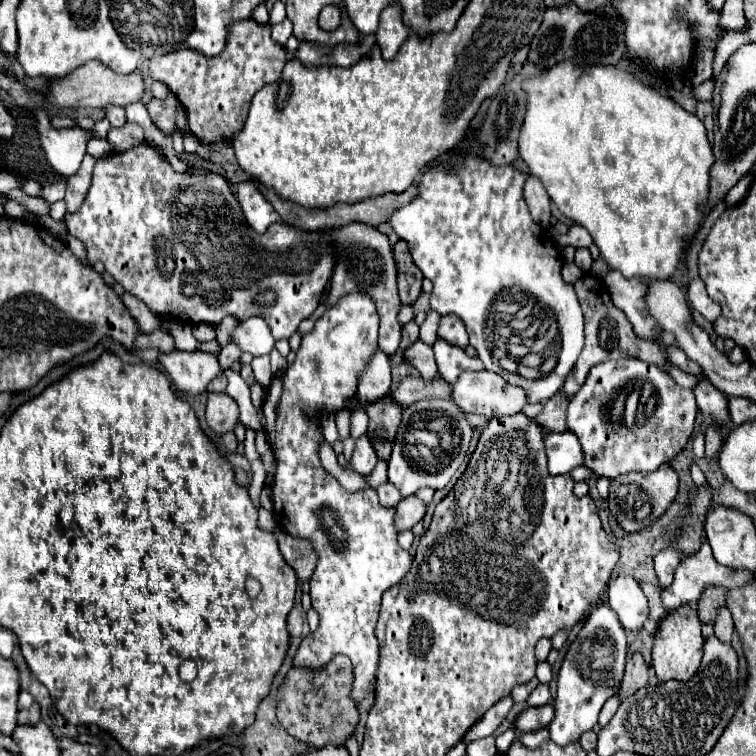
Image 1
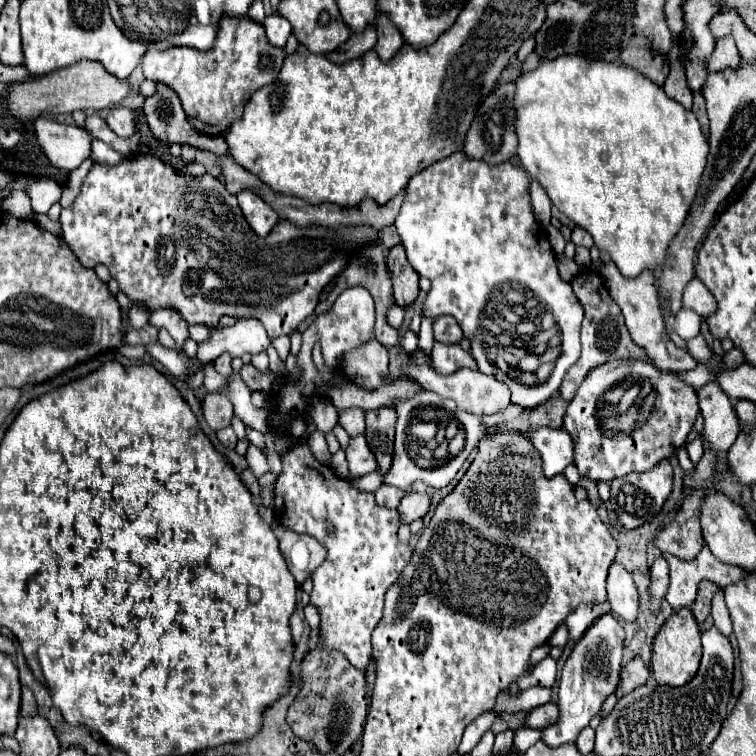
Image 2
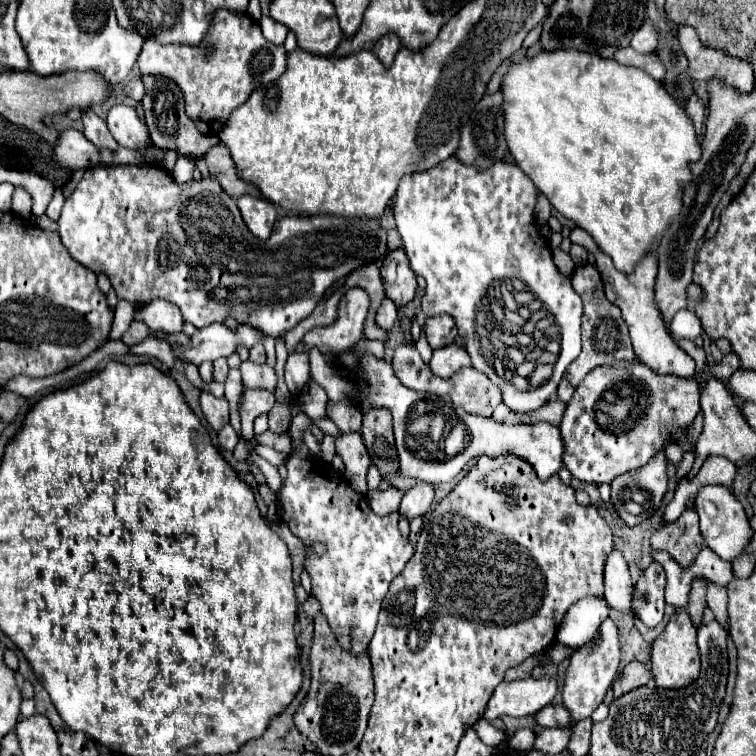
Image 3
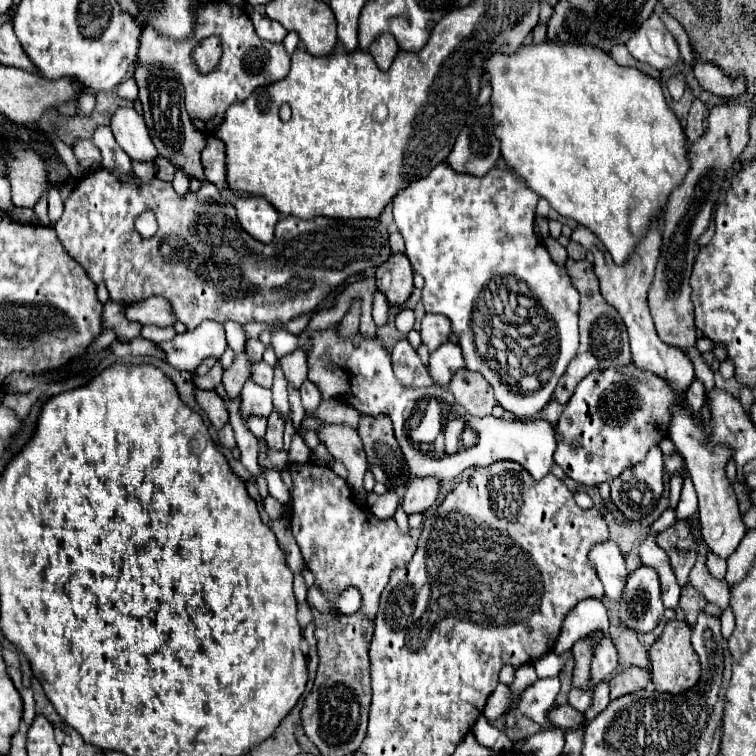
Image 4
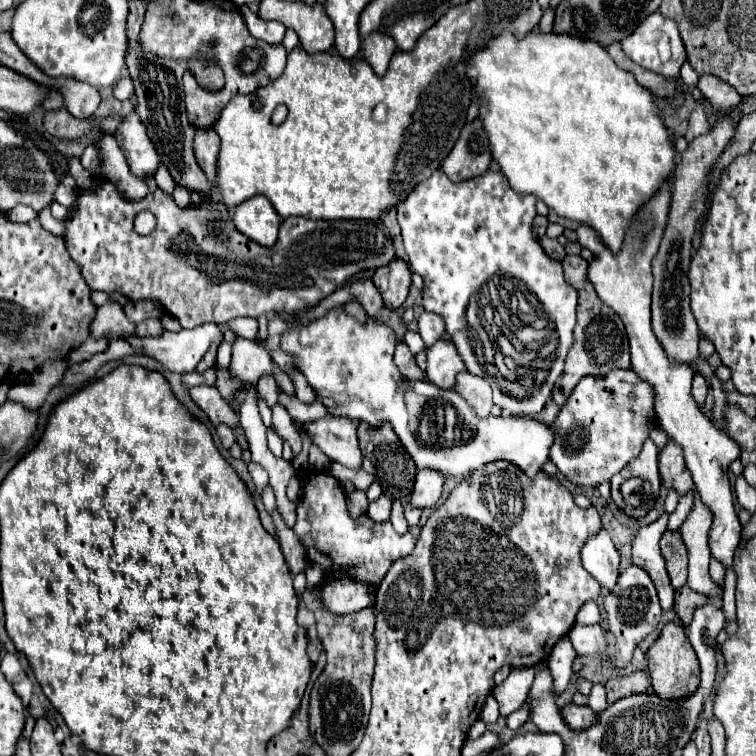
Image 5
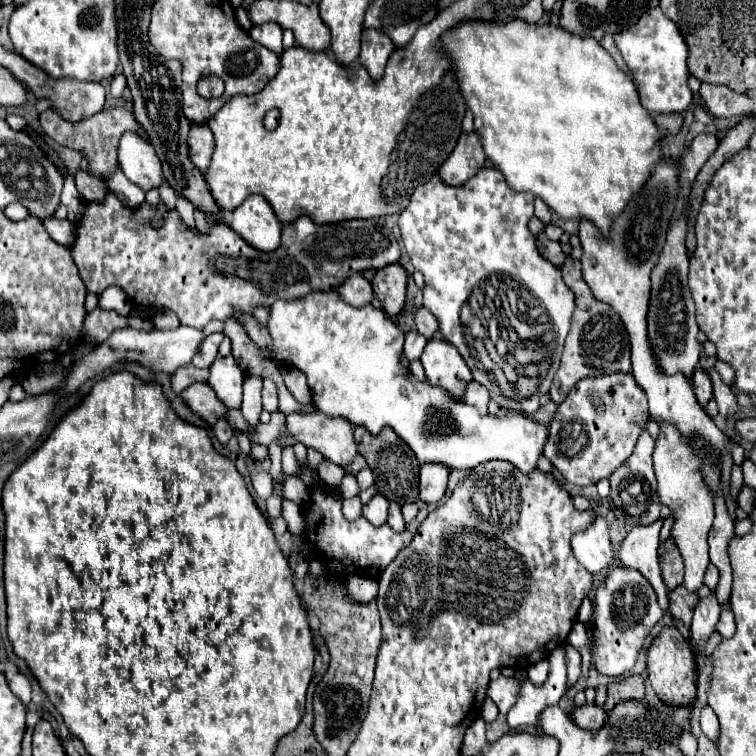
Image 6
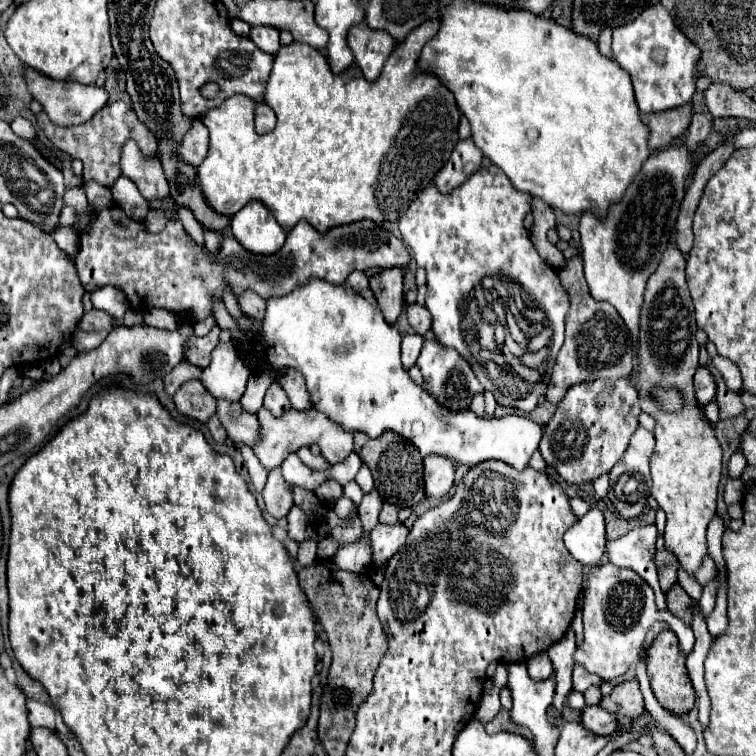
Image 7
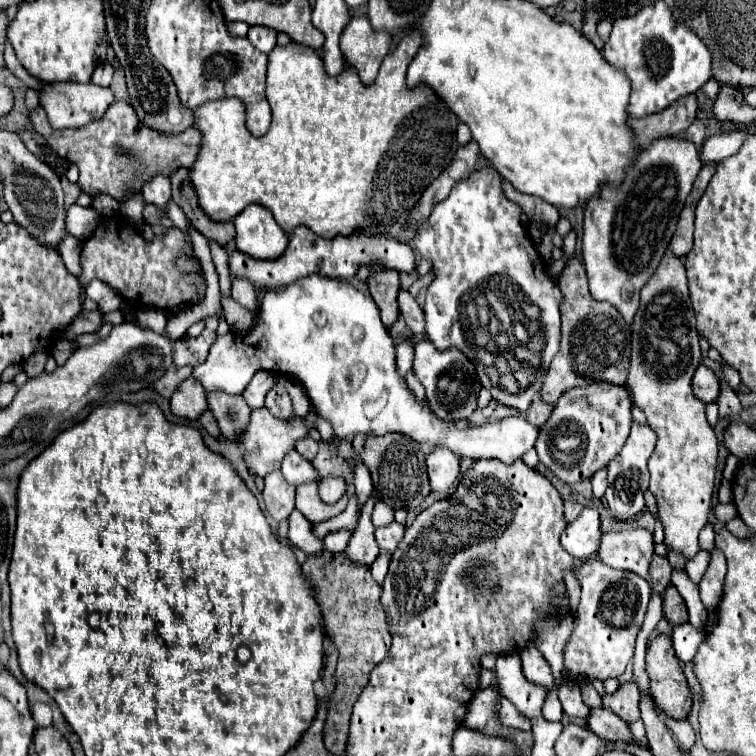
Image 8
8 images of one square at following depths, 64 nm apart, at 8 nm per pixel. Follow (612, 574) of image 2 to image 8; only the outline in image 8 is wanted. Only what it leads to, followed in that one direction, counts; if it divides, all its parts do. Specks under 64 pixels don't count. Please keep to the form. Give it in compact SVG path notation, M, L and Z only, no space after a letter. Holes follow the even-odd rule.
M584 508L582 514L568 524L568 528L562 532L562 546L578 560L588 560L592 556L596 556L596 548L600 548L600 514L596 508Z

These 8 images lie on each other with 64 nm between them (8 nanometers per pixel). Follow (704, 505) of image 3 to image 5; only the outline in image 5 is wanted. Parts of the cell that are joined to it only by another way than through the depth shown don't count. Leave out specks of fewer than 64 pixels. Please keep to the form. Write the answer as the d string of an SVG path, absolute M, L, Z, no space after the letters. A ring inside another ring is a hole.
M664 184L660 192L640 208L634 216L632 226L626 234L624 248L620 256L614 256L600 236L590 226L580 226L576 230L578 242L582 248L588 248L594 254L594 260L588 264L588 278L594 284L600 300L608 304L624 322L626 334L630 340L632 352L632 370L646 382L650 382L656 390L656 416L660 420L662 430L684 450L686 466L692 474L696 492L700 494L702 502L712 512L712 528L708 532L708 544L712 556L716 556L724 566L732 566L734 550L742 540L742 524L734 510L734 496L728 480L728 464L740 456L740 446L728 438L722 430L718 430L704 412L696 406L690 386L694 368L690 364L672 362L664 352L662 344L656 340L650 324L650 294L652 294L652 270L650 264L658 254L662 232L666 228L666 216L670 206L670 184Z

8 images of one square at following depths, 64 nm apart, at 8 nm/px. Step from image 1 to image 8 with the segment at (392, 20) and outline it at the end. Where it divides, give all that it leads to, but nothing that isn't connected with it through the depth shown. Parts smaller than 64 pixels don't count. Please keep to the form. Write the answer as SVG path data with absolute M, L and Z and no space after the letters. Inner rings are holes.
M356 14L340 38L340 48L348 64L358 70L364 84L374 82L384 56L390 52L390 46L392 36L384 30L374 30L366 14Z

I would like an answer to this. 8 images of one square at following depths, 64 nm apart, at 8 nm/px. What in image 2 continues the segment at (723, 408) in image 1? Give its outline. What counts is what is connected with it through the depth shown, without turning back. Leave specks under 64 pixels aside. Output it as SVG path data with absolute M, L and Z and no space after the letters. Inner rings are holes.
M708 382L698 388L698 402L704 416L704 448L726 452L740 432L740 424L730 398L720 390L716 382Z

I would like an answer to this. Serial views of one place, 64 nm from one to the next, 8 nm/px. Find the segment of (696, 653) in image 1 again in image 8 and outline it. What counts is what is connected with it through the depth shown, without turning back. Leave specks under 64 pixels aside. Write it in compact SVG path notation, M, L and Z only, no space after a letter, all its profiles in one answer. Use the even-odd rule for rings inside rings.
M658 634L646 654L646 672L656 706L670 718L682 720L690 714L692 694L682 672L682 664L672 648L672 638Z

